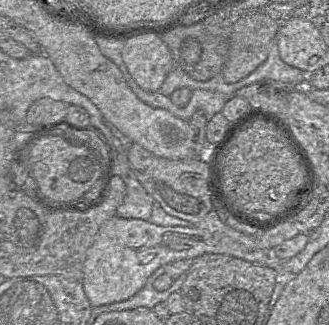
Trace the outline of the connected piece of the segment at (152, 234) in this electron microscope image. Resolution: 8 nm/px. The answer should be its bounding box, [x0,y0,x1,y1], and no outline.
[82,216,296,307]

